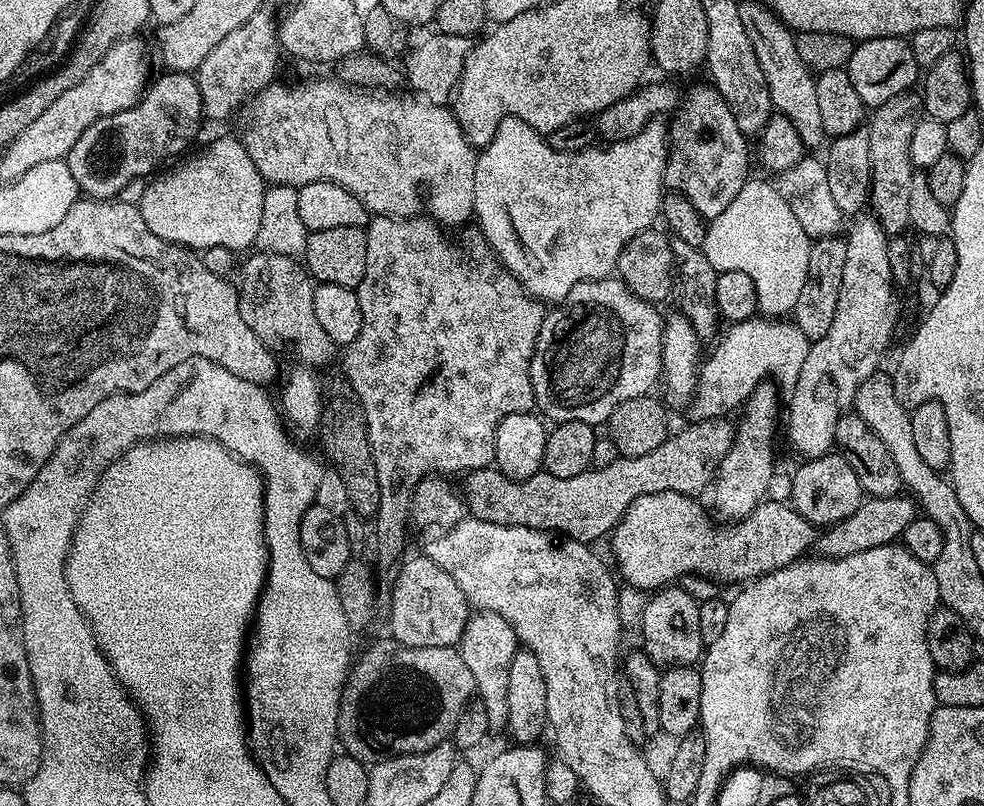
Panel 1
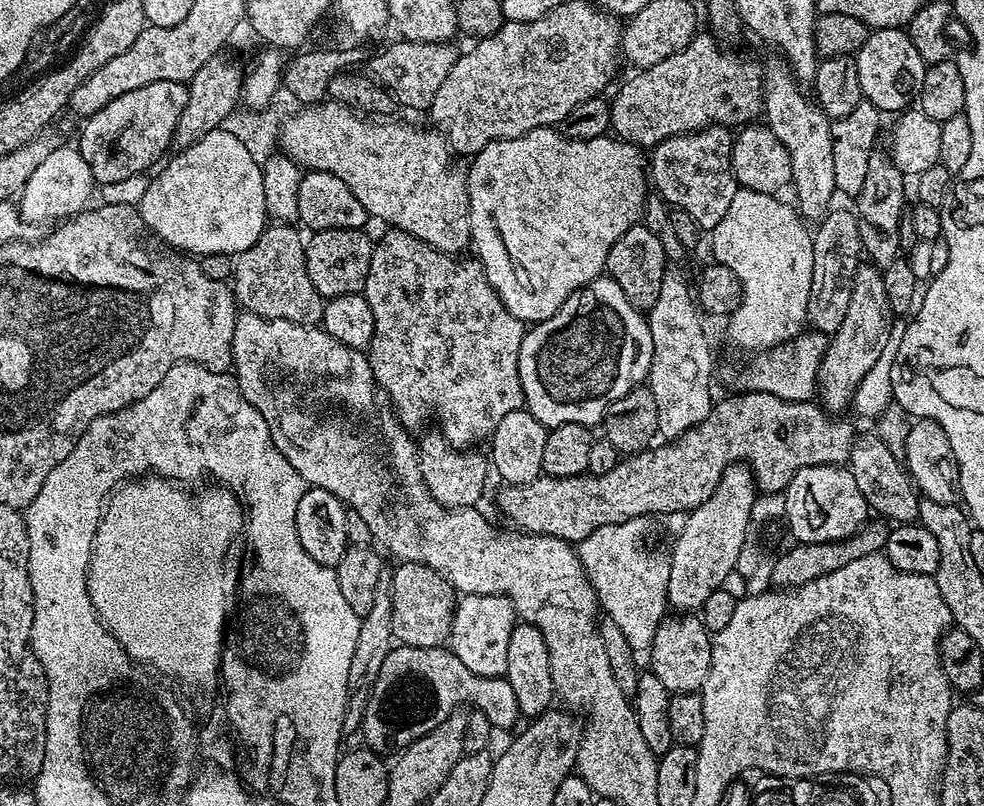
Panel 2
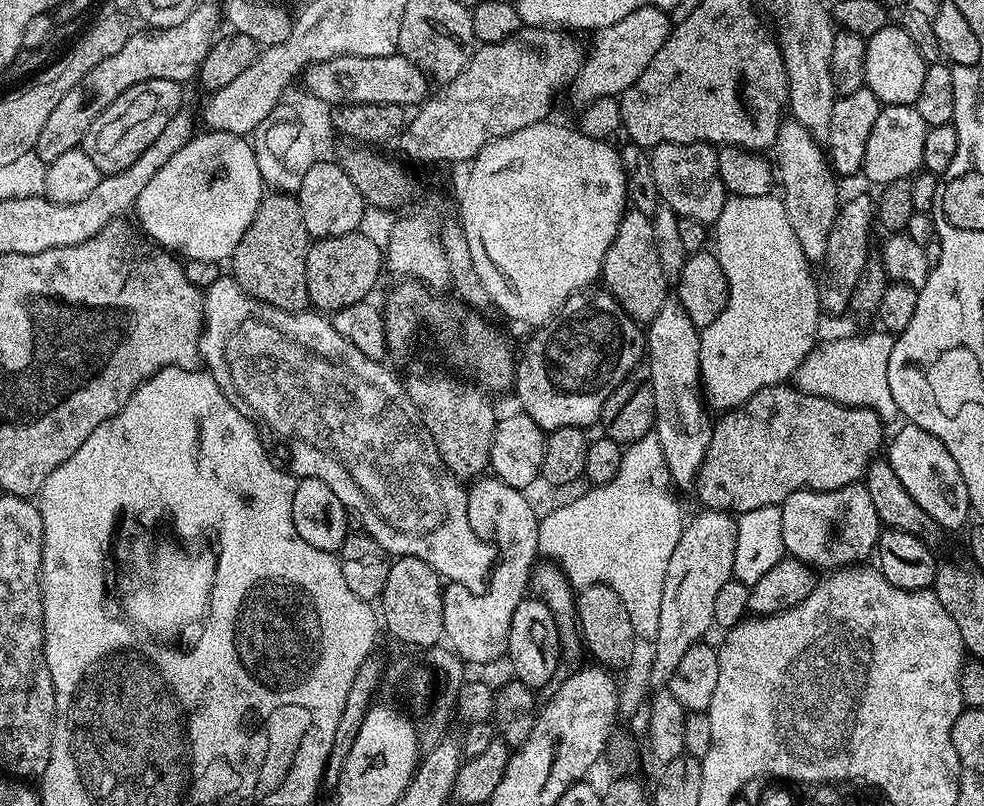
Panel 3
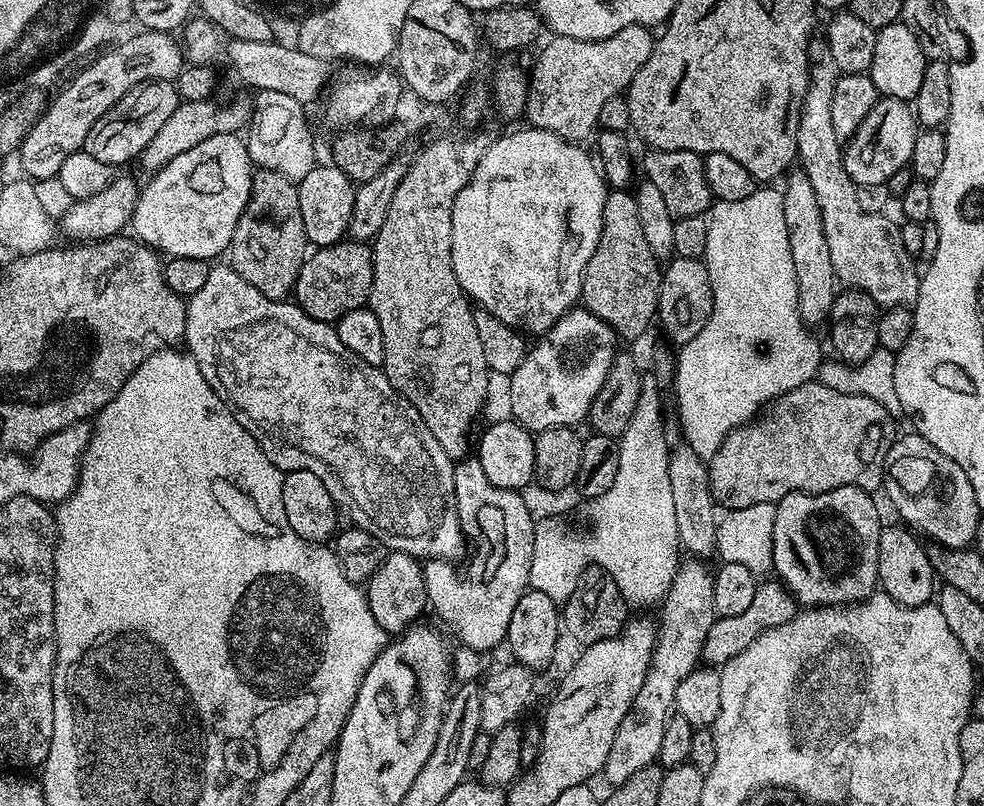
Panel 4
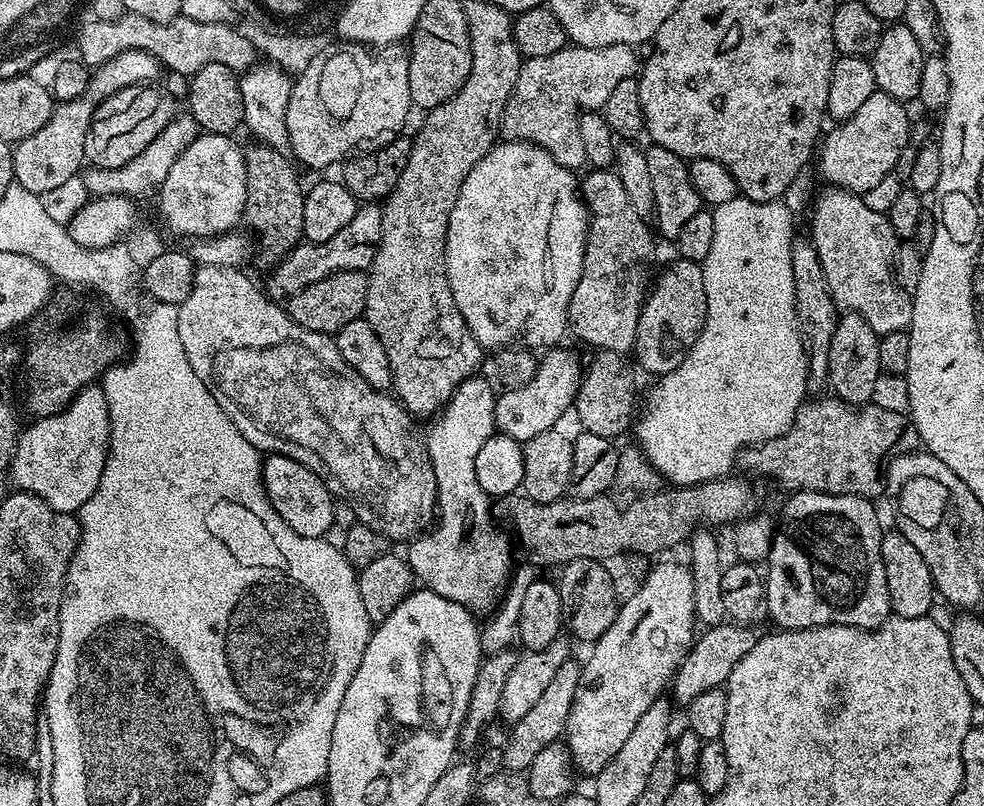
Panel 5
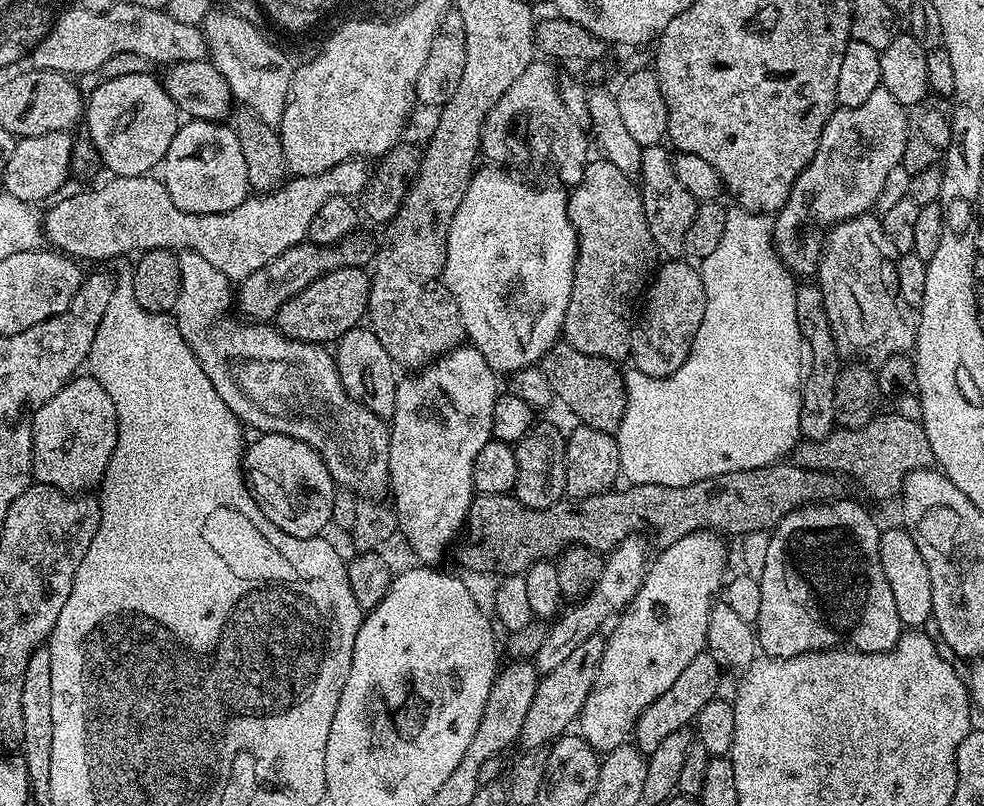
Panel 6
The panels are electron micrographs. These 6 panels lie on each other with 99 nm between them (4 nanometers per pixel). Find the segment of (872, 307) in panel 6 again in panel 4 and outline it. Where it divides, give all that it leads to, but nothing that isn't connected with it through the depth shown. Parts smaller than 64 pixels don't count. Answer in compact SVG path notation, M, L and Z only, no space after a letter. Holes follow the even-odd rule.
M813 38L808 41L808 89L802 102L802 114L798 122L798 146L796 155L799 167L810 178L814 186L814 198L818 198L818 210L822 214L822 230L826 230L826 246L830 246L830 262L834 262L834 274L841 285L857 292L865 292L881 309L906 308L915 305L920 293L921 273L916 272L917 261L902 246L900 224L892 221L888 214L863 212L858 206L858 185L846 174L844 149L838 134L834 134L834 125L830 123L830 98L834 98L834 86L841 76L830 54L827 39Z

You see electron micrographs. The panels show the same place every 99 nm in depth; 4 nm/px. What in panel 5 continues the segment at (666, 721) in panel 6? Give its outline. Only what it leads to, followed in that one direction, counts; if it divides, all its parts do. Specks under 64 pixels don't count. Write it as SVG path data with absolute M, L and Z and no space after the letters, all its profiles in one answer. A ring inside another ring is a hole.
M732 622L713 624L705 627L703 631L693 639L692 649L686 653L676 675L672 677L671 699L677 705L680 703L680 706L687 706L694 698L698 698L698 694L704 694L706 690L727 685L734 666L738 666L738 662L742 662L742 658L746 658L746 654L754 650L758 639L758 632L755 632L752 626L737 626Z

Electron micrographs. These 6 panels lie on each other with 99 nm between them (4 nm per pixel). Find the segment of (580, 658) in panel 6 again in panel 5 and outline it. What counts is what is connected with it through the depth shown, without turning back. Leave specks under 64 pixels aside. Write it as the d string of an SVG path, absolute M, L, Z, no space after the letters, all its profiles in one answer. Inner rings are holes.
M570 658L554 674L554 679L546 686L546 691L530 706L527 714L522 714L518 723L511 725L507 729L508 741L502 744L504 754L503 767L509 772L527 773L530 762L534 762L534 757L546 746L557 743L564 735L566 718L570 714L570 706L574 702L574 694L580 685L581 665L575 664L575 659Z

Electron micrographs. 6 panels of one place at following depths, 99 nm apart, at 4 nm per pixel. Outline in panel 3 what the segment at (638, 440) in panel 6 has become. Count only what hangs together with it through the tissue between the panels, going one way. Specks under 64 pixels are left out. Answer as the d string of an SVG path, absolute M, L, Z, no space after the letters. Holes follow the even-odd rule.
M729 195L714 225L714 244L715 240L714 255L726 276L728 301L710 326L699 329L700 383L707 407L727 410L745 404L758 390L795 377L803 360L818 343L816 331L820 328L822 313L816 293L817 277L802 254L802 246L798 246L798 238L794 238L794 230L790 230L790 218L786 218L779 195Z

